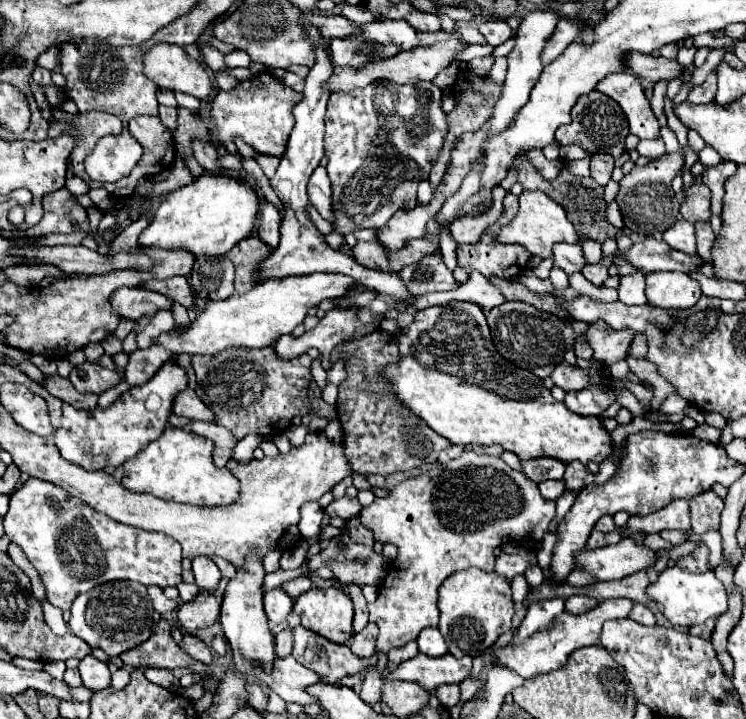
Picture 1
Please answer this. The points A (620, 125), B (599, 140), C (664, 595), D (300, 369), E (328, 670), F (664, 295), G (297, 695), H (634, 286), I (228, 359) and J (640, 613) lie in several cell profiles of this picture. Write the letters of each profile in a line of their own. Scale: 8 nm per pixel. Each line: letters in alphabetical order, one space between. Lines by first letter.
A B
C
D I
E
F
G
H
J

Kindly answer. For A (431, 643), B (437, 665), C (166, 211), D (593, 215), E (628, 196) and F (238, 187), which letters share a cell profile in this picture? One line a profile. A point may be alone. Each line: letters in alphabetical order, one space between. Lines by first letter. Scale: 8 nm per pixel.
A
B
C F
D
E

